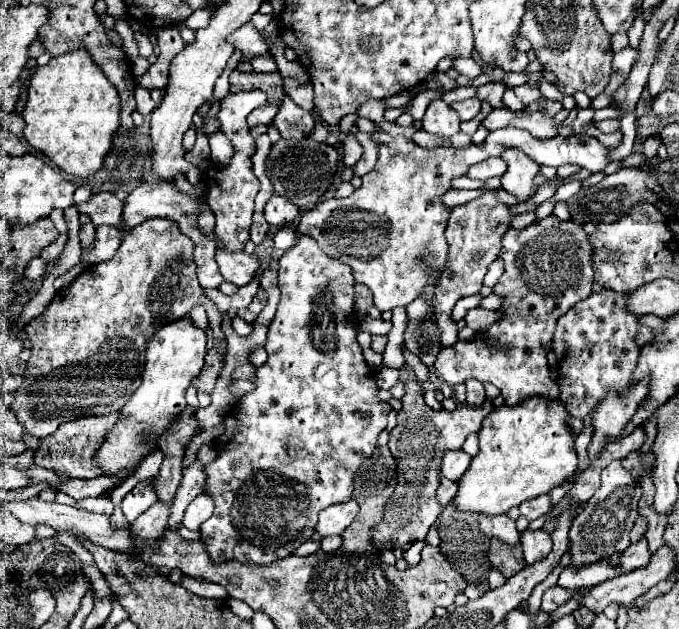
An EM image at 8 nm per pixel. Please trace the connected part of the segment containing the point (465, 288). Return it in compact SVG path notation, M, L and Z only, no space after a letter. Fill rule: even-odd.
M484 191L480 197L458 205L452 209L452 215L448 219L446 227L446 241L448 241L448 263L446 271L442 273L438 285L436 285L436 295L434 295L434 319L442 331L440 343L444 347L450 347L458 341L458 331L456 323L452 323L452 307L458 299L468 297L468 295L478 295L482 287L482 279L488 271L488 265L498 259L500 253L500 237L502 233L510 227L512 221L512 211L510 205L502 203L498 199L498 191Z

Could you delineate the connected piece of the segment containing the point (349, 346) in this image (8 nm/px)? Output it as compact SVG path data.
M298 237L296 245L290 247L282 257L280 257L280 271L278 271L278 287L280 290L280 300L276 317L268 329L268 339L266 339L266 353L268 361L256 369L256 389L252 393L246 393L238 404L228 411L228 417L224 421L226 431L214 441L214 447L218 451L218 457L204 467L206 473L206 491L212 493L216 509L208 521L202 523L200 527L200 537L202 543L206 545L206 551L214 561L226 561L226 559L236 559L240 563L256 563L256 565L270 565L278 559L284 559L294 553L296 547L300 547L306 539L312 537L314 527L318 523L318 513L334 503L344 503L350 501L352 491L354 491L354 473L358 467L364 463L374 453L378 435L382 429L386 429L386 415L390 411L390 405L386 401L378 399L378 385L374 381L374 373L368 369L362 349L356 341L356 319L354 317L354 275L352 269L340 261L334 261L332 257L326 257L322 249L318 249L318 243L312 237Z

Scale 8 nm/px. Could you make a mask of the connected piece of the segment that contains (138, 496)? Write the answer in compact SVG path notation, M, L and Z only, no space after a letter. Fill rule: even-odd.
M140 481L122 501L122 513L128 519L128 523L132 523L140 513L144 513L156 499L158 497L156 497L150 481Z

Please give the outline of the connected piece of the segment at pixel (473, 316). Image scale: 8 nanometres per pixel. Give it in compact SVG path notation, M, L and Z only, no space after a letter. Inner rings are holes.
M476 307L476 309L470 309L468 313L466 313L466 317L464 317L464 321L466 321L466 325L468 327L472 327L474 331L482 331L482 329L486 329L488 325L492 325L494 321L498 321L498 311L486 311L486 309L482 309L482 307Z

